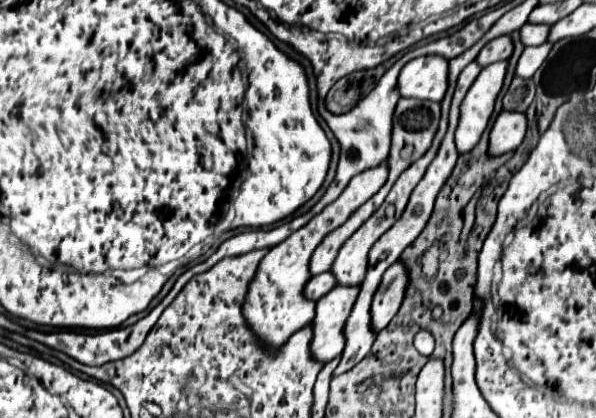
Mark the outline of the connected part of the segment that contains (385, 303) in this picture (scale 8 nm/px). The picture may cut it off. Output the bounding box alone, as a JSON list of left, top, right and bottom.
[370,263,408,333]

